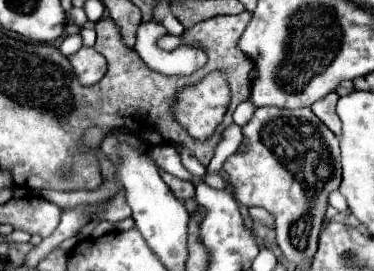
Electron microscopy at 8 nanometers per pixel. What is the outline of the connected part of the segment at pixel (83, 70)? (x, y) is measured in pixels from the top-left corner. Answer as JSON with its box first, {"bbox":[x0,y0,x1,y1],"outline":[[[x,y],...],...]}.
{"bbox":[70,48,106,86],"outline":[[[80,48],[70,56],[74,74],[84,86],[96,84],[106,74],[106,58],[98,54],[94,48]]]}

